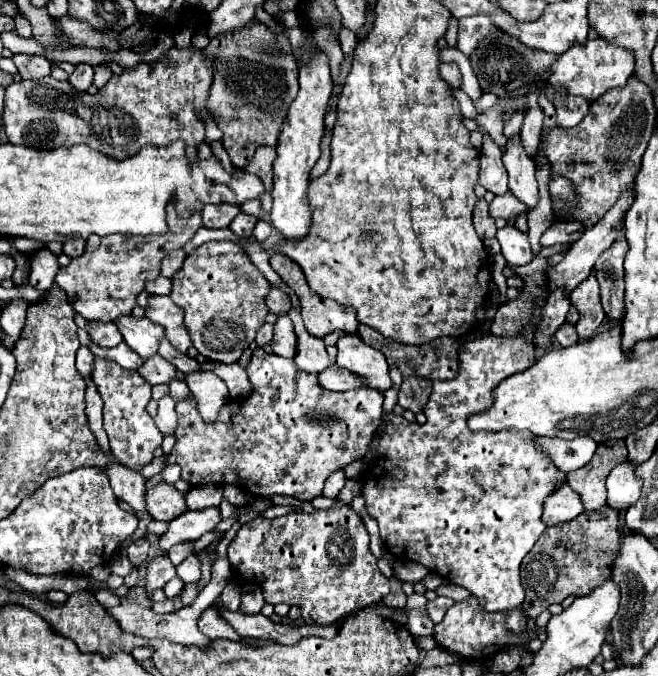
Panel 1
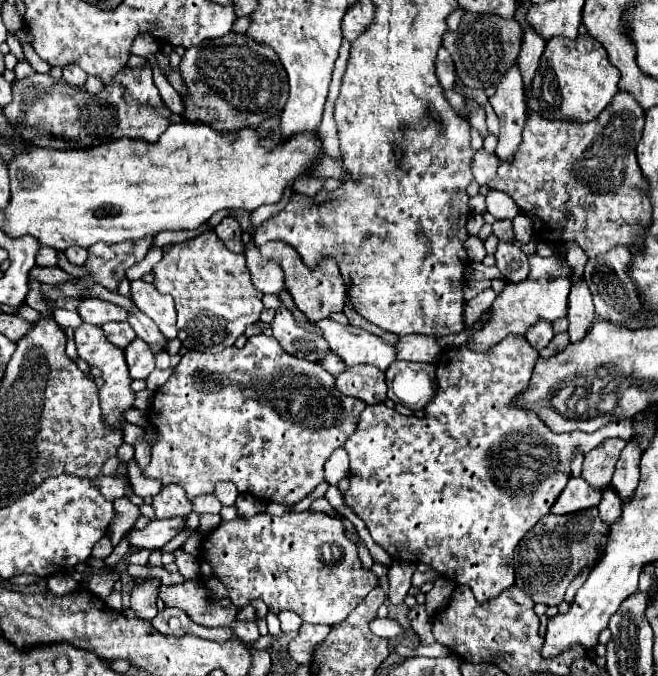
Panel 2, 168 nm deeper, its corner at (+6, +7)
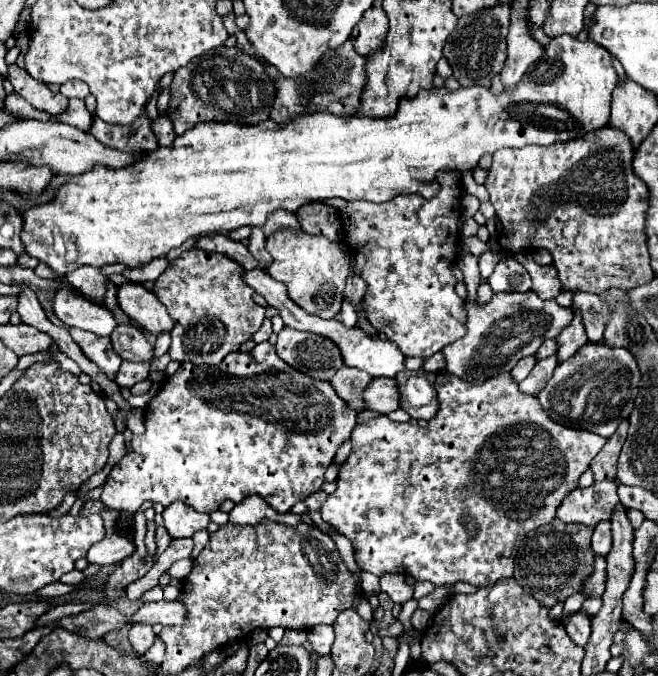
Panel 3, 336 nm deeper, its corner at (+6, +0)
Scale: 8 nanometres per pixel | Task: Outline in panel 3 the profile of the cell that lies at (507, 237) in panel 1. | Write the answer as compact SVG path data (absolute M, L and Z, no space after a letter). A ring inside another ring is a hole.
M501 260L493 274L489 276L489 286L493 294L499 292L529 292L531 290L531 276L517 260Z

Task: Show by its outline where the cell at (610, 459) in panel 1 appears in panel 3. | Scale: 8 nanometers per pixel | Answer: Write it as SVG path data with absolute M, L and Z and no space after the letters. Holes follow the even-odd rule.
M621 420L617 432L611 438L607 438L607 444L593 458L591 470L593 470L597 482L601 482L601 480L615 480L615 474L617 474L617 456L621 452L623 442L625 442L627 428L629 428L629 422Z

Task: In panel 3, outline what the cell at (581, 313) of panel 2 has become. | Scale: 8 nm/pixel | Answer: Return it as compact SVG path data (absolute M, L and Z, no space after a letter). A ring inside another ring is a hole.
M581 316L573 318L571 326L565 326L555 340L557 340L557 360L559 362L569 360L583 344L587 344L587 336L585 336L585 328L581 324Z

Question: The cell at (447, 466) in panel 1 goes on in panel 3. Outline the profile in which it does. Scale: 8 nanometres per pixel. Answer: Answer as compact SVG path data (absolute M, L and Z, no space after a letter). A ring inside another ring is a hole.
M447 372L437 374L437 400L439 400L439 410L435 416L425 424L425 426L413 426L413 424L399 424L389 420L387 416L373 418L369 422L357 424L351 440L353 440L353 450L343 462L339 476L337 476L337 490L327 496L325 504L321 506L321 516L327 524L331 524L339 534L347 536L353 542L355 550L355 560L363 572L371 572L375 576L383 574L407 574L417 580L429 580L435 586L455 586L457 582L469 582L477 588L487 588L489 584L495 584L501 578L511 578L513 576L513 564L515 564L515 554L525 540L525 536L539 528L549 524L555 518L557 506L563 502L563 498L579 486L579 476L589 468L593 456L603 448L605 438L587 430L575 430L567 428L563 424L557 424L551 420L551 416L541 408L539 400L533 396L525 396L519 392L517 382L511 380L509 372L499 372L491 380L485 380L485 384L465 384L465 380L457 380L457 376L449 376Z

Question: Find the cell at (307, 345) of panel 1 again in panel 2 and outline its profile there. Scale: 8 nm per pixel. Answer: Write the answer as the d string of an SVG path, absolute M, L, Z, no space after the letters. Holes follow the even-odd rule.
M327 351L319 363L321 363L321 365L323 365L331 375L341 373L341 371L345 369L345 363L343 363L343 361L333 353L333 351Z

